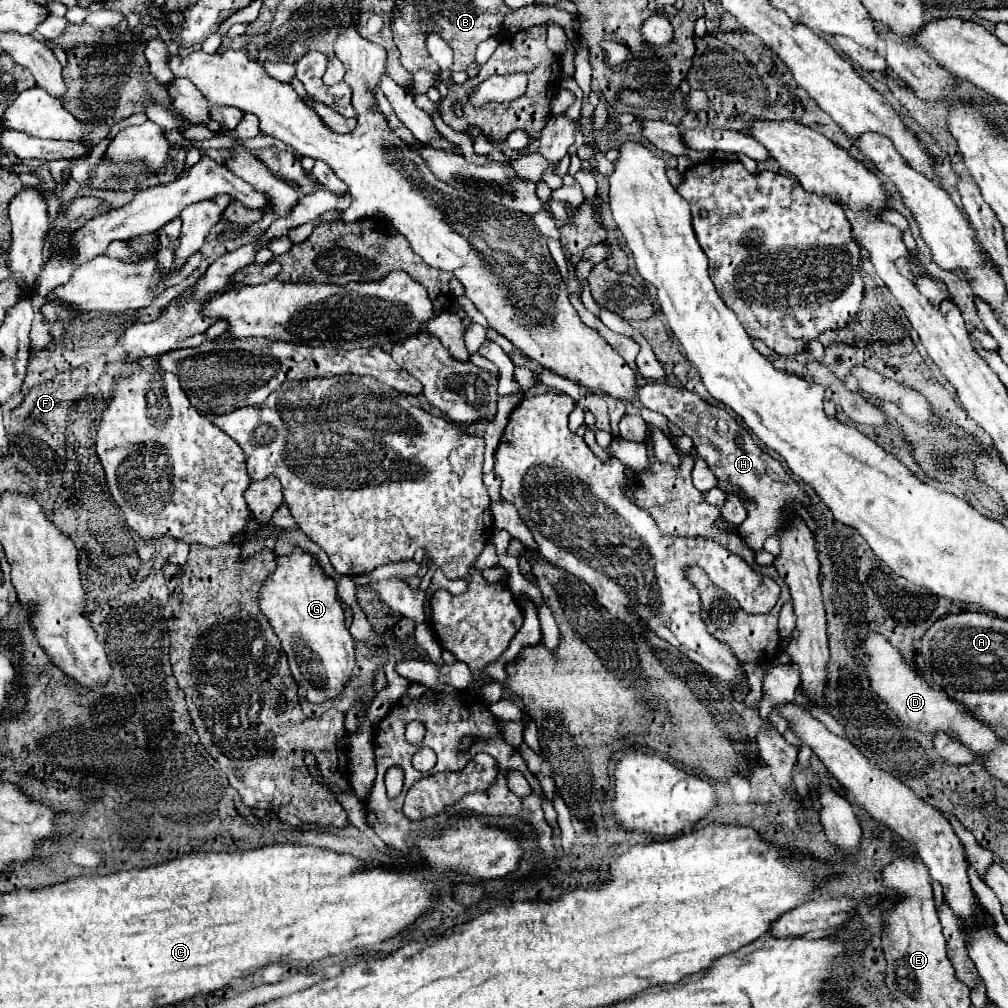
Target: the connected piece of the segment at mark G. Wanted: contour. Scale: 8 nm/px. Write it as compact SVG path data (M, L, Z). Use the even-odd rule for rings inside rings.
M301 548L279 556L275 572L261 586L259 608L279 636L291 674L301 684L307 700L321 704L339 696L355 668L353 636L345 628L345 614L337 600L337 584L323 572L315 556Z

